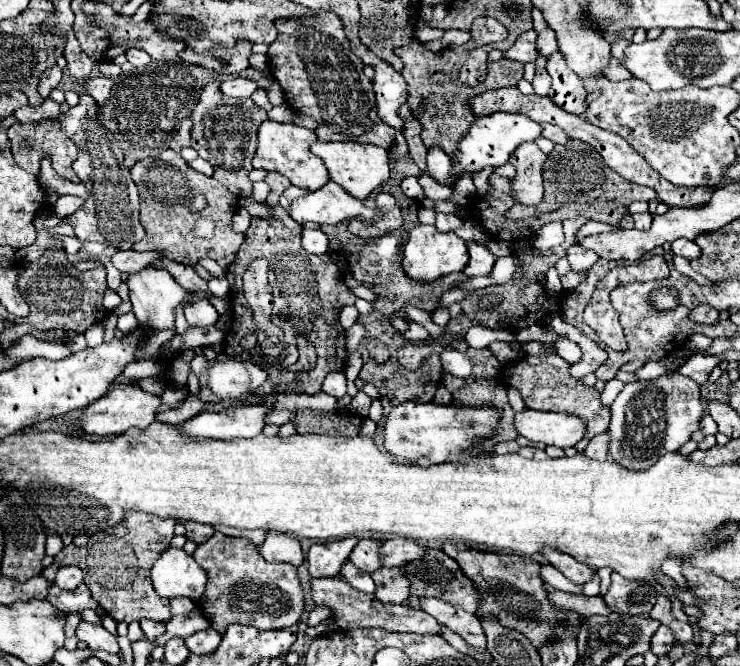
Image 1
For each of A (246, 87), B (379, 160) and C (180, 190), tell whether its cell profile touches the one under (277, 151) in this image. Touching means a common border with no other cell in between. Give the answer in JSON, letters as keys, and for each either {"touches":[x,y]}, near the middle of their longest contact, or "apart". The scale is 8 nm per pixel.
{"A":"apart","B":{"touches":[320,159]},"C":"apart"}

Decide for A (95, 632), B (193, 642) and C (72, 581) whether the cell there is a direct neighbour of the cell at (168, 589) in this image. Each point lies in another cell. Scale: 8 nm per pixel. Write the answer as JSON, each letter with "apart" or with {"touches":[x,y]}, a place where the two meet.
{"A":"apart","B":"apart","C":"apart"}

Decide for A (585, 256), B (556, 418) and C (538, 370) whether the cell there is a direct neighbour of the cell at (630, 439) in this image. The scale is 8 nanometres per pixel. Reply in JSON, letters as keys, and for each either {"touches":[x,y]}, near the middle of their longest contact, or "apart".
{"A":"apart","B":"apart","C":{"touches":[609,419]}}

